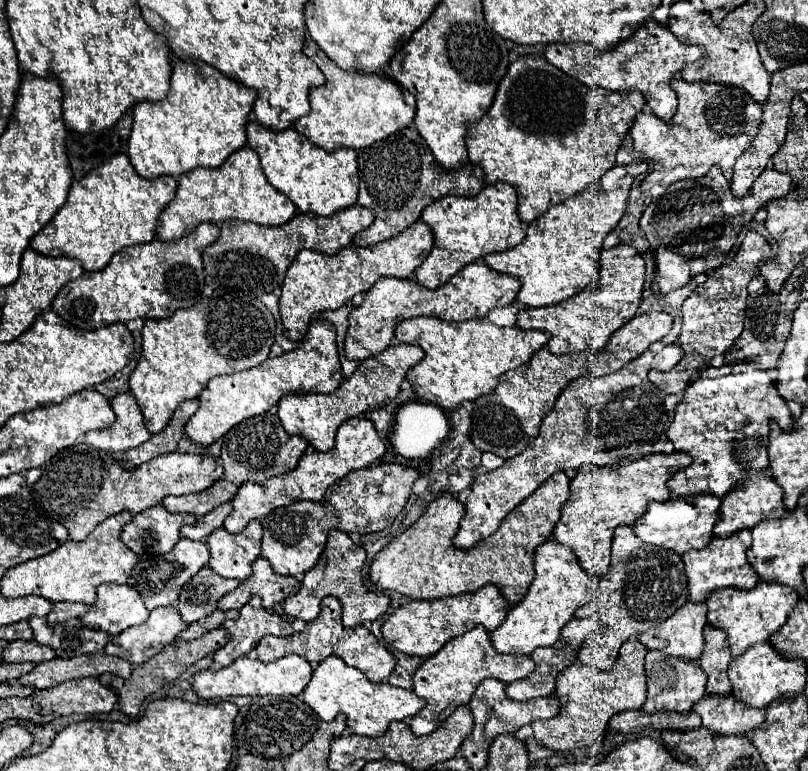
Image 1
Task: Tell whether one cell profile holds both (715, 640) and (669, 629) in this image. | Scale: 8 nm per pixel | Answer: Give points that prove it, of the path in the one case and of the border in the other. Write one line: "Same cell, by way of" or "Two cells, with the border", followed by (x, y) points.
Two cells, with the border (697, 662), (700, 659), (700, 656), (702, 656), (702, 652), (704, 652), (705, 640), (703, 631), (707, 625)

